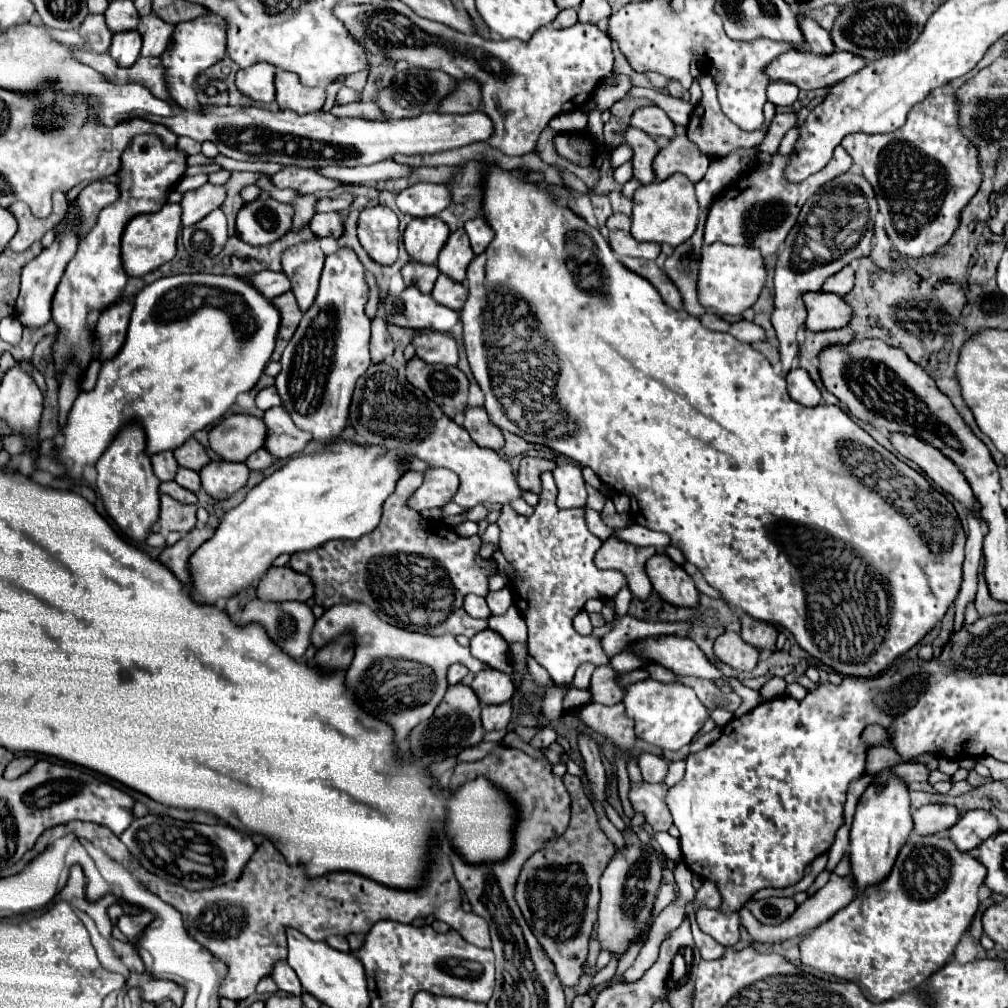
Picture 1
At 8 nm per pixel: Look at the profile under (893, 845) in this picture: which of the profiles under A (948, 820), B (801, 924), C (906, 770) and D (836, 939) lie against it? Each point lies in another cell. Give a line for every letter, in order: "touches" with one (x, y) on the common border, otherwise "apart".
A: touches (912, 820)
B: touches (853, 883)
C: touches (899, 778)
D: touches (887, 875)

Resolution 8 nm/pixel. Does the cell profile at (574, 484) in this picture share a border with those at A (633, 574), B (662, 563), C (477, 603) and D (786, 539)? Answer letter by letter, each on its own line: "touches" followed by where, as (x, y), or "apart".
A: apart
B: apart
C: apart
D: touches (576, 462)

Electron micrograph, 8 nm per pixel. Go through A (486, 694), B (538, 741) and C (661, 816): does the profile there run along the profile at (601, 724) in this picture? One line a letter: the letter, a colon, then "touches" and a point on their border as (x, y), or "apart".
A: apart
B: apart
C: apart

